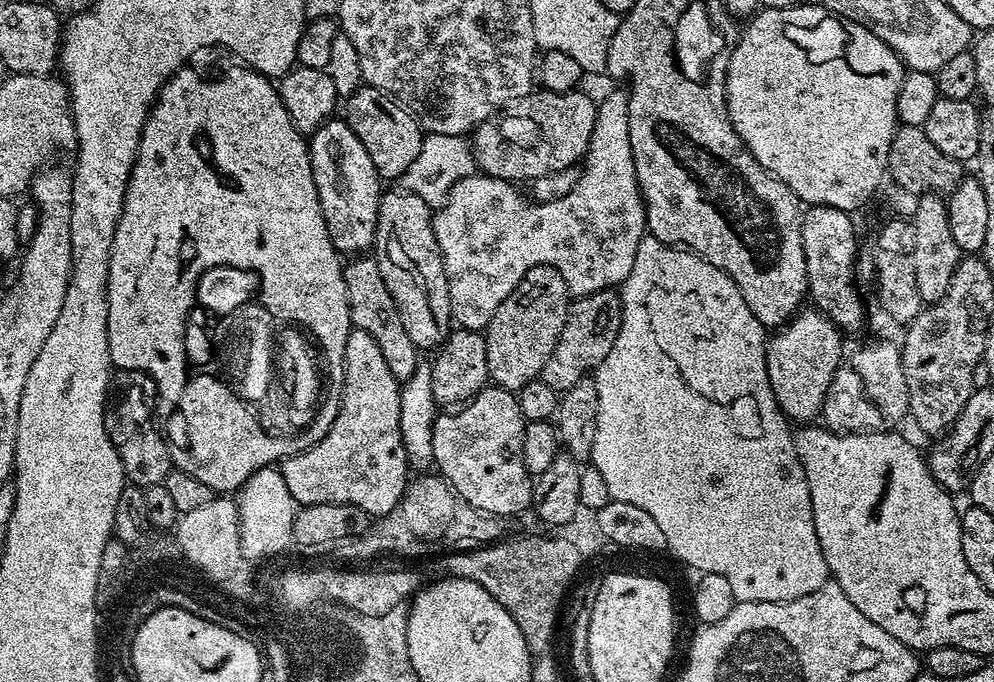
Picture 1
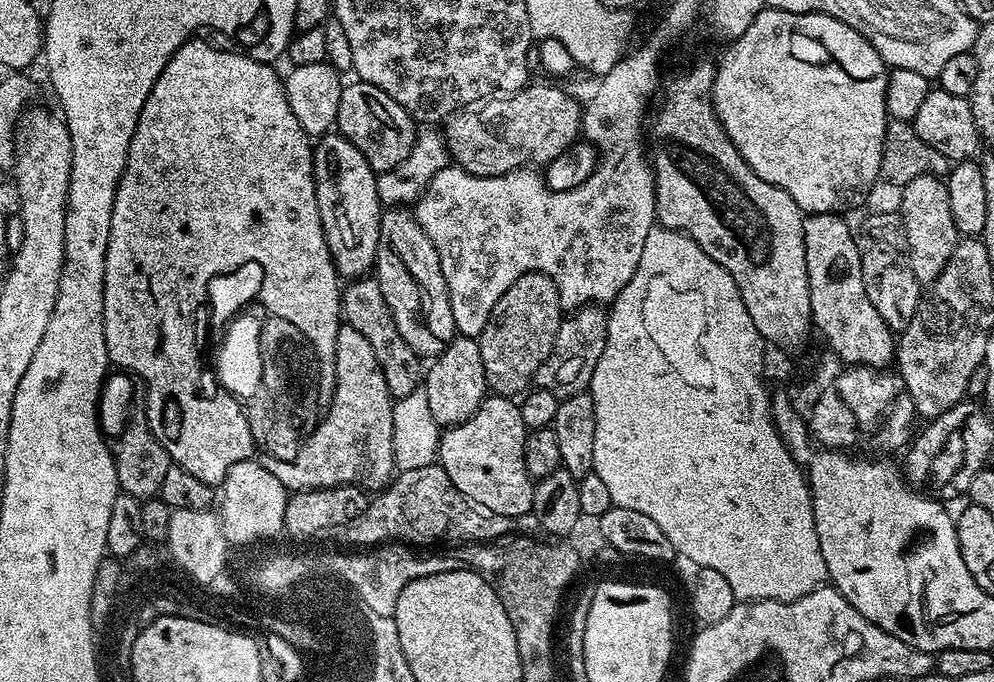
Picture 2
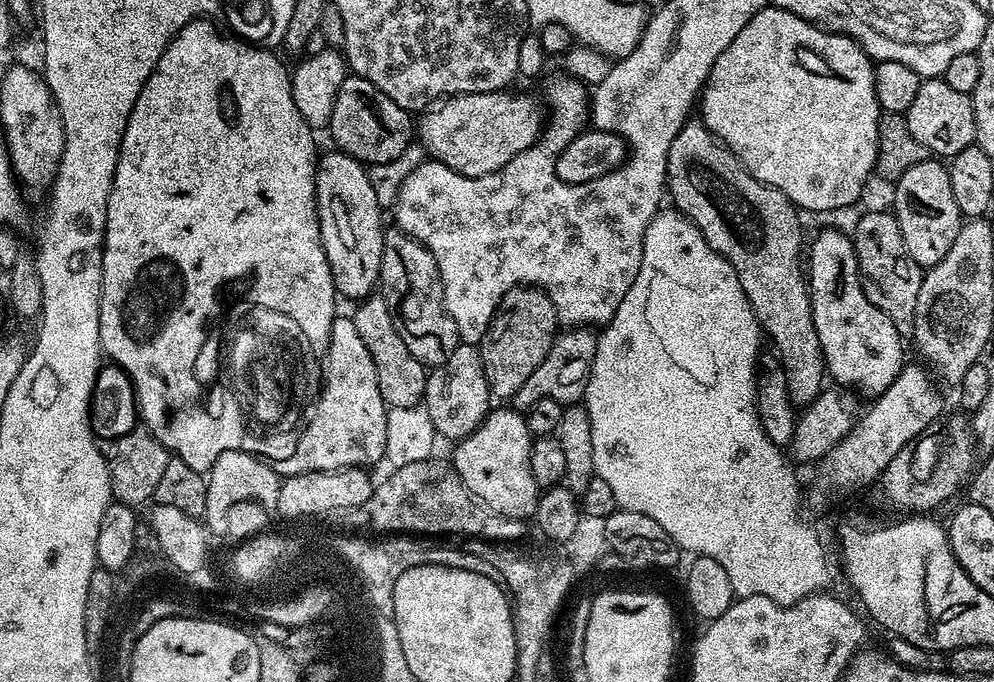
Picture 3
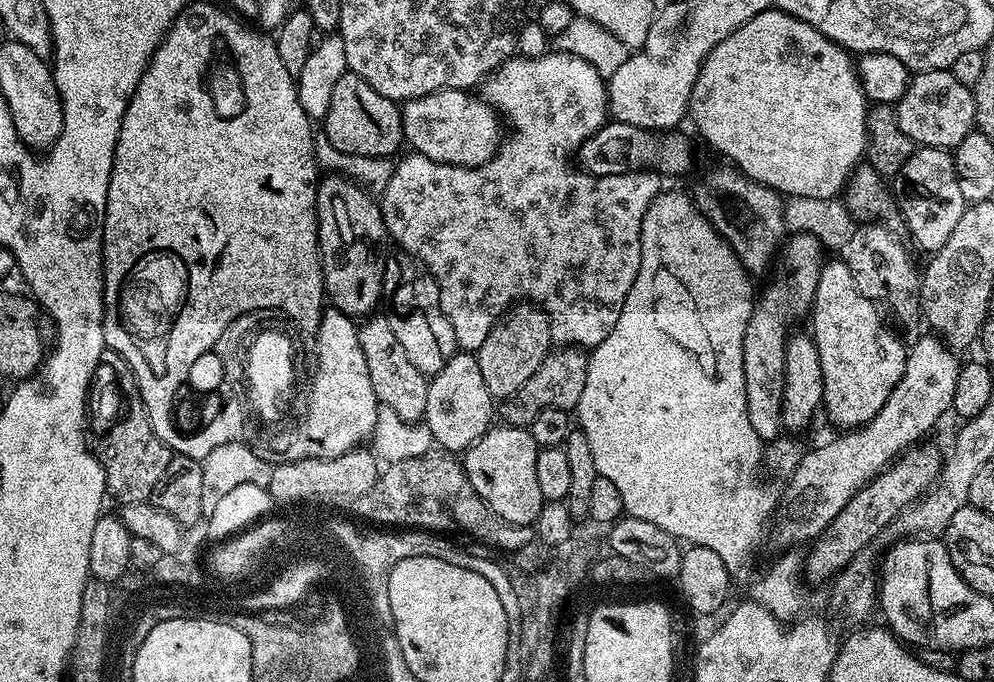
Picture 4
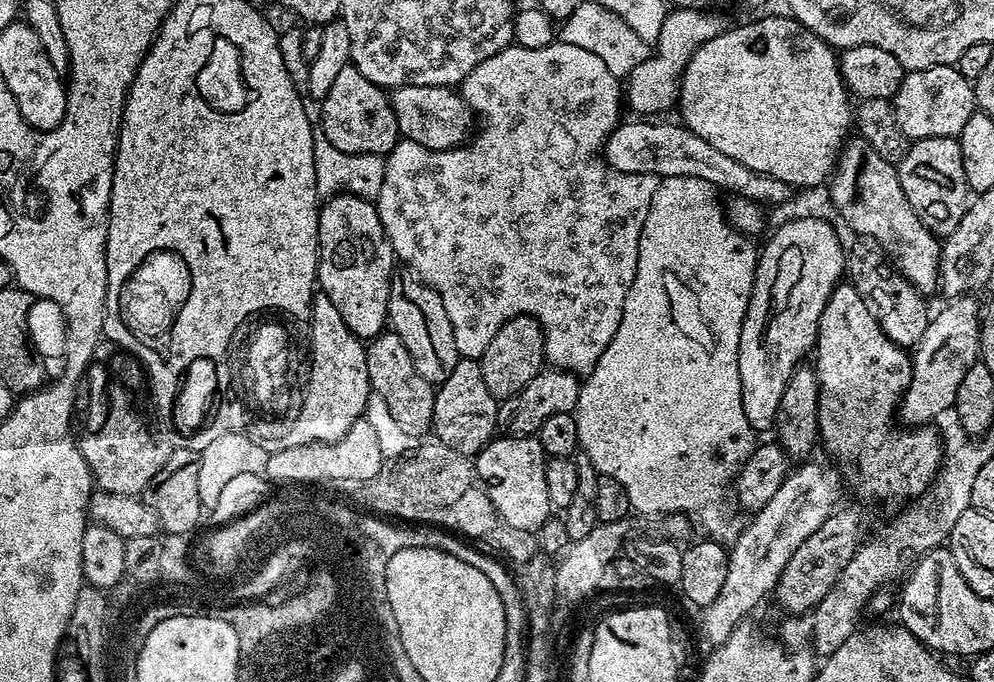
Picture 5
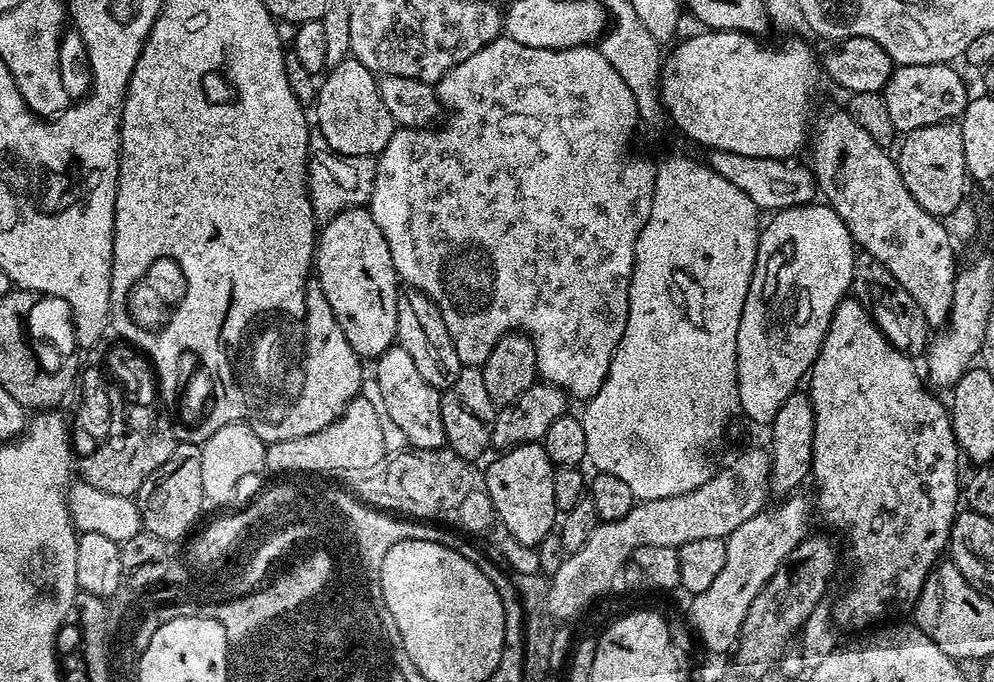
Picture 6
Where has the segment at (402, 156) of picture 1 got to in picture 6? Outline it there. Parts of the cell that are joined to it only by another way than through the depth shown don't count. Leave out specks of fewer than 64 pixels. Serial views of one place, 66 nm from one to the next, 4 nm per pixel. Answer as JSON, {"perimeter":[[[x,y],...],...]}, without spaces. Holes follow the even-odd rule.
{"perimeter":[[[349,58],[331,65],[327,74],[328,77],[318,84],[314,103],[315,127],[328,147],[338,154],[379,157],[398,125],[390,118],[390,110],[386,110],[382,102],[377,73],[362,66],[362,62]]]}

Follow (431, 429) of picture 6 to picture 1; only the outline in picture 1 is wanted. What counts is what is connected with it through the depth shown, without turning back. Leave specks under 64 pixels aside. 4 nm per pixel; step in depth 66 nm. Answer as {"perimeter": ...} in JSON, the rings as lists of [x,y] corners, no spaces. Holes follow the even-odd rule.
{"perimeter":[[[360,254],[344,264],[344,281],[346,282],[346,302],[350,306],[352,327],[366,330],[374,342],[378,342],[378,350],[382,350],[382,358],[390,374],[401,382],[410,378],[418,361],[418,349],[410,342],[410,334],[406,334],[406,326],[402,326],[402,314],[398,314],[398,306],[394,306],[394,298],[390,298],[390,290],[386,290],[386,282],[382,282],[382,270],[378,270],[375,259],[368,254]]]}

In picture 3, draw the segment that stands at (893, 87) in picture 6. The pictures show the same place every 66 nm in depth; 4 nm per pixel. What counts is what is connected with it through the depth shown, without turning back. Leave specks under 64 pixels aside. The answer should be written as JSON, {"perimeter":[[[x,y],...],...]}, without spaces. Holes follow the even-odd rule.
{"perimeter":[[[928,78],[921,83],[914,102],[910,102],[906,117],[914,138],[933,157],[951,158],[962,150],[973,147],[976,138],[976,123],[972,97],[967,92],[959,92],[951,86],[946,86],[943,78]]]}

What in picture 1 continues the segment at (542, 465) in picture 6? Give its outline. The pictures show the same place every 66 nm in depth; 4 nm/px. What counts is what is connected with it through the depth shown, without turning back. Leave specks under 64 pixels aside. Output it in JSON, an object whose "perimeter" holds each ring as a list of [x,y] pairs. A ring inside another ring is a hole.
{"perimeter":[[[485,386],[467,404],[452,411],[441,411],[435,417],[431,463],[440,467],[437,468],[439,475],[463,500],[470,502],[470,506],[495,516],[516,516],[532,504],[534,480],[522,462],[525,423],[522,410],[518,410],[515,391]]]}

